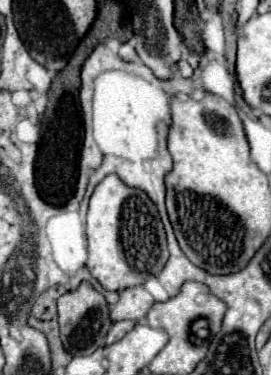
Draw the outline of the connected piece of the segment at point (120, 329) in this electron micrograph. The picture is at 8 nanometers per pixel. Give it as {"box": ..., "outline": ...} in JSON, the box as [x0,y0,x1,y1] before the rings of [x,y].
{"box":[106,320,136,344],"outline":[[[122,320],[122,322],[116,322],[116,324],[112,326],[112,330],[108,332],[106,344],[114,344],[114,342],[118,342],[118,340],[124,338],[124,334],[128,334],[134,326],[136,326],[134,320]]]}

